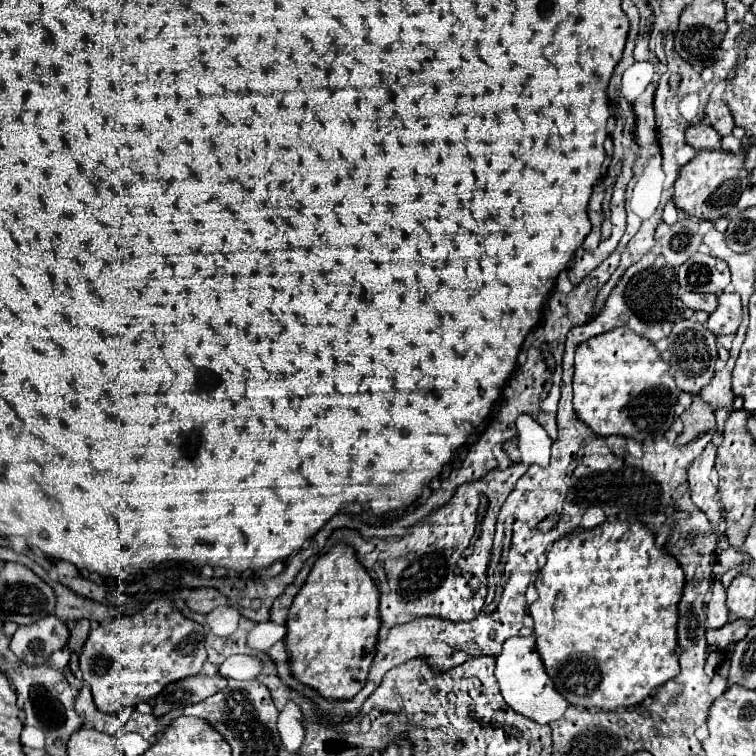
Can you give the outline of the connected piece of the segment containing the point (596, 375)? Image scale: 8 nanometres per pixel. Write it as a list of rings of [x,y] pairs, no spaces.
[[[616,328],[612,332],[590,338],[588,342],[576,348],[574,362],[574,410],[578,418],[592,428],[600,436],[620,434],[626,438],[634,438],[638,442],[652,440],[664,434],[674,422],[674,406],[678,402],[680,390],[670,374],[668,362],[662,360],[660,352],[654,348],[650,340],[632,332],[630,328]]]

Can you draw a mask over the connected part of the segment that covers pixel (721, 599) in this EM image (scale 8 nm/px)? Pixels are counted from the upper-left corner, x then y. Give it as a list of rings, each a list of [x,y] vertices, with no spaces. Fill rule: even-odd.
[[[716,580],[712,586],[712,598],[708,602],[708,628],[722,628],[728,622],[728,610],[726,610],[726,592],[722,588],[722,582]]]

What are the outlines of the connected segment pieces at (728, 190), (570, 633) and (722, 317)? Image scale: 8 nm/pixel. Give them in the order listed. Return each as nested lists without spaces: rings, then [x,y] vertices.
[[[700,150],[680,172],[674,184],[674,204],[688,216],[702,220],[716,220],[728,216],[728,212],[738,202],[740,194],[750,186],[750,174],[744,166],[744,152],[724,152],[724,150]]]
[[[606,520],[606,522],[602,522],[600,526],[596,526],[592,530],[576,530],[570,536],[558,540],[550,548],[548,562],[546,562],[546,566],[540,570],[540,574],[536,578],[538,598],[530,604],[530,616],[534,620],[534,638],[536,638],[538,654],[544,660],[544,666],[548,668],[548,674],[552,676],[552,680],[556,684],[556,690],[560,694],[564,694],[564,698],[572,706],[618,710],[618,708],[630,708],[630,706],[640,704],[644,698],[648,698],[652,694],[654,688],[658,688],[664,682],[668,682],[670,678],[674,678],[680,672],[676,624],[678,624],[678,604],[682,600],[684,584],[686,584],[686,578],[684,578],[684,570],[680,568],[678,560],[670,552],[666,552],[664,548],[656,548],[654,532],[648,530],[640,522],[628,522],[628,520],[626,522],[622,522],[622,520],[608,522]]]
[[[722,292],[718,296],[716,312],[712,312],[708,322],[706,322],[708,328],[716,336],[728,336],[728,334],[736,334],[740,322],[742,322],[740,294],[736,294],[736,292]]]

